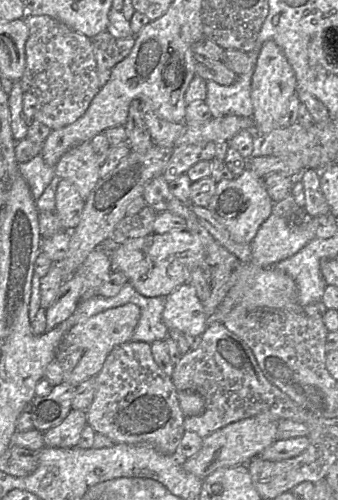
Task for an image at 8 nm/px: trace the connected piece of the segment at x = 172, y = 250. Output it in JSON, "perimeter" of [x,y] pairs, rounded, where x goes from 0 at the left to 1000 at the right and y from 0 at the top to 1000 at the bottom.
{"perimeter":[[[509,462],[391,476],[349,490],[322,514],[328,540],[364,546],[405,584],[491,594],[556,566],[565,544],[604,528],[609,510],[583,474],[553,462]]]}

